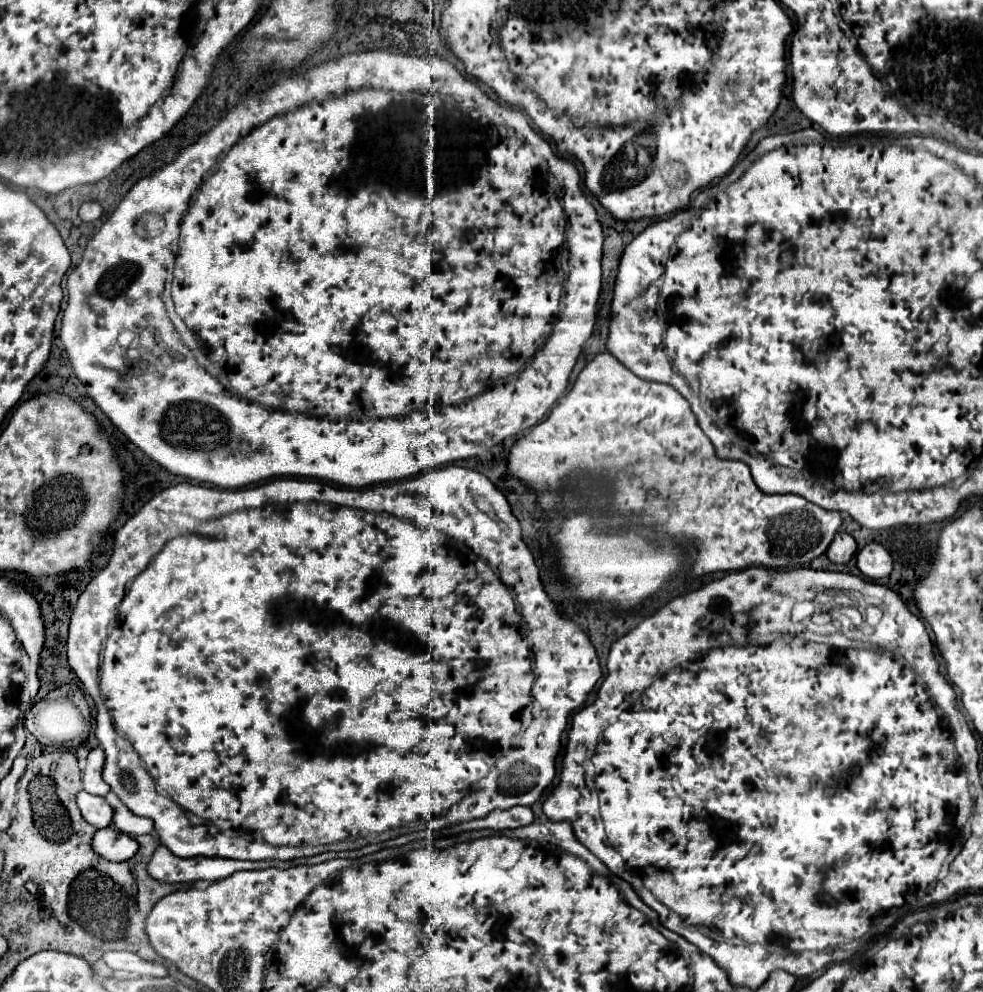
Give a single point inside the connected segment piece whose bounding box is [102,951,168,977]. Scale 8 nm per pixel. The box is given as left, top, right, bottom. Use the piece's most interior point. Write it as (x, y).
(121, 960)

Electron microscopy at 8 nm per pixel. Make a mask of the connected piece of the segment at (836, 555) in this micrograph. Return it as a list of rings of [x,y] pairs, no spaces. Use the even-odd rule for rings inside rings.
[[[840,531],[840,533],[836,533],[834,541],[830,543],[826,555],[828,555],[828,559],[832,563],[842,563],[844,565],[844,563],[848,563],[854,557],[856,551],[858,551],[858,545],[856,545],[854,537],[844,533],[844,531]]]

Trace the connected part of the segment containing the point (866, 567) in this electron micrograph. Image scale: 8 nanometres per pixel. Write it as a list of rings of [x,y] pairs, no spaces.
[[[870,543],[866,545],[858,555],[856,555],[856,565],[858,569],[868,577],[868,579],[884,579],[892,573],[892,557],[888,549],[880,543]]]

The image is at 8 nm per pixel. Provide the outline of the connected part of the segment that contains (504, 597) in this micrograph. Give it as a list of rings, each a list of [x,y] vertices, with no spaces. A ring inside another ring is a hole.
[[[456,465],[438,467],[412,479],[386,483],[386,485],[374,485],[368,489],[338,487],[338,485],[312,481],[312,479],[272,479],[264,484],[250,486],[248,489],[234,489],[234,491],[194,485],[188,481],[168,487],[160,491],[158,495],[154,495],[138,513],[134,513],[126,521],[122,529],[118,529],[114,537],[114,553],[108,565],[86,585],[86,589],[78,597],[78,603],[70,617],[70,635],[68,635],[66,651],[68,651],[68,664],[78,675],[78,679],[84,683],[84,691],[94,699],[94,705],[98,709],[96,737],[100,741],[100,747],[106,753],[104,781],[122,799],[122,803],[132,813],[140,817],[150,817],[154,821],[154,829],[158,833],[160,843],[168,847],[176,857],[202,855],[202,857],[228,857],[228,859],[252,859],[252,861],[262,861],[262,859],[290,861],[296,857],[310,857],[324,851],[356,849],[354,841],[344,841],[344,839],[362,837],[370,839],[370,843],[379,843],[390,839],[389,832],[406,823],[430,821],[426,829],[442,829],[462,821],[482,819],[494,809],[510,809],[516,805],[530,807],[542,797],[542,793],[554,781],[554,775],[556,775],[554,763],[562,747],[562,733],[566,729],[568,715],[584,705],[596,681],[602,677],[600,661],[588,635],[580,629],[578,623],[564,617],[546,595],[535,559],[530,549],[526,547],[526,543],[522,541],[520,523],[512,515],[512,509],[506,497],[492,485],[492,481],[486,475],[474,469],[462,469]],[[508,587],[514,593],[528,595],[530,613],[526,617],[522,617],[516,611],[516,601]],[[532,651],[536,657],[534,661],[536,677],[532,675]],[[530,711],[534,715],[534,721],[524,731],[524,717],[528,717]],[[494,765],[496,765],[496,779],[488,775]],[[482,777],[484,777],[484,787],[470,791],[470,787]],[[218,827],[222,831],[252,835],[254,839],[260,839],[266,843],[256,843],[254,839],[246,839],[240,835],[230,837],[230,835],[224,835]]]

